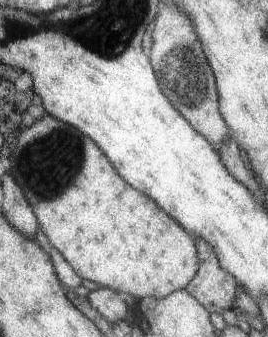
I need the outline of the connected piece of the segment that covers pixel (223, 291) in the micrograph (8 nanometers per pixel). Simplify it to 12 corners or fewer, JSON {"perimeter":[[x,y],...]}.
{"perimeter":[[195,238],[199,270],[186,285],[210,313],[236,310],[238,283]]}

